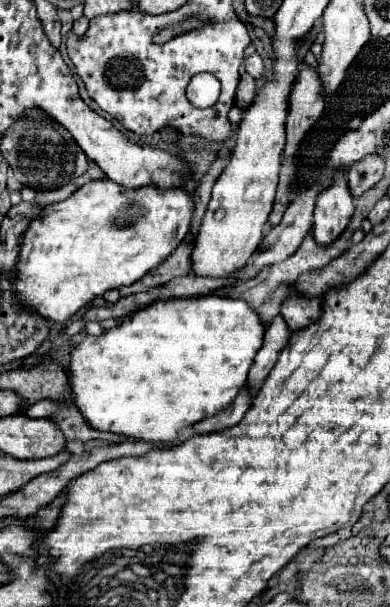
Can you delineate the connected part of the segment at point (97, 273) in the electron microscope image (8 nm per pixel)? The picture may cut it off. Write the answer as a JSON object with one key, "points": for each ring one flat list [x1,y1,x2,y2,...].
{"points":[[102,178,84,184,68,200,50,204,26,230,20,262,18,262,18,298,26,306,34,306,38,314,52,322,66,322,94,296,102,296,110,288,136,282,156,266,160,266,186,238,192,226,194,196,186,188,158,188,156,184,142,188,124,188,114,180]]}

